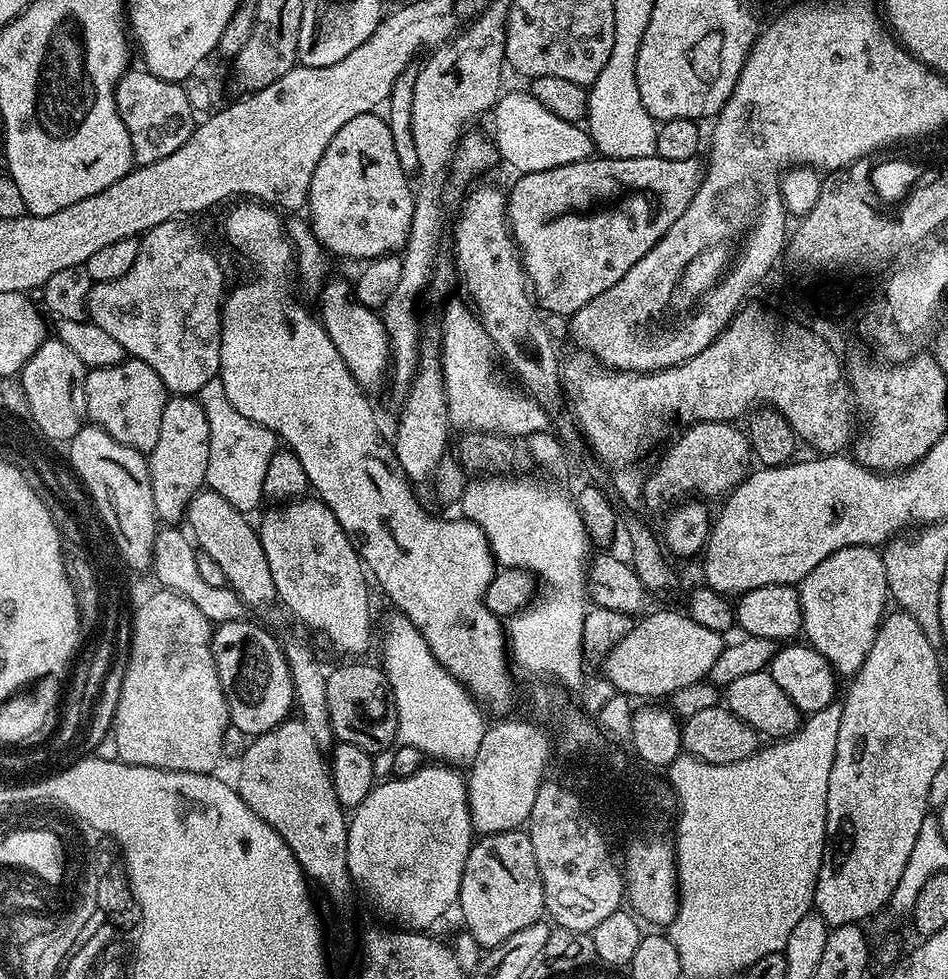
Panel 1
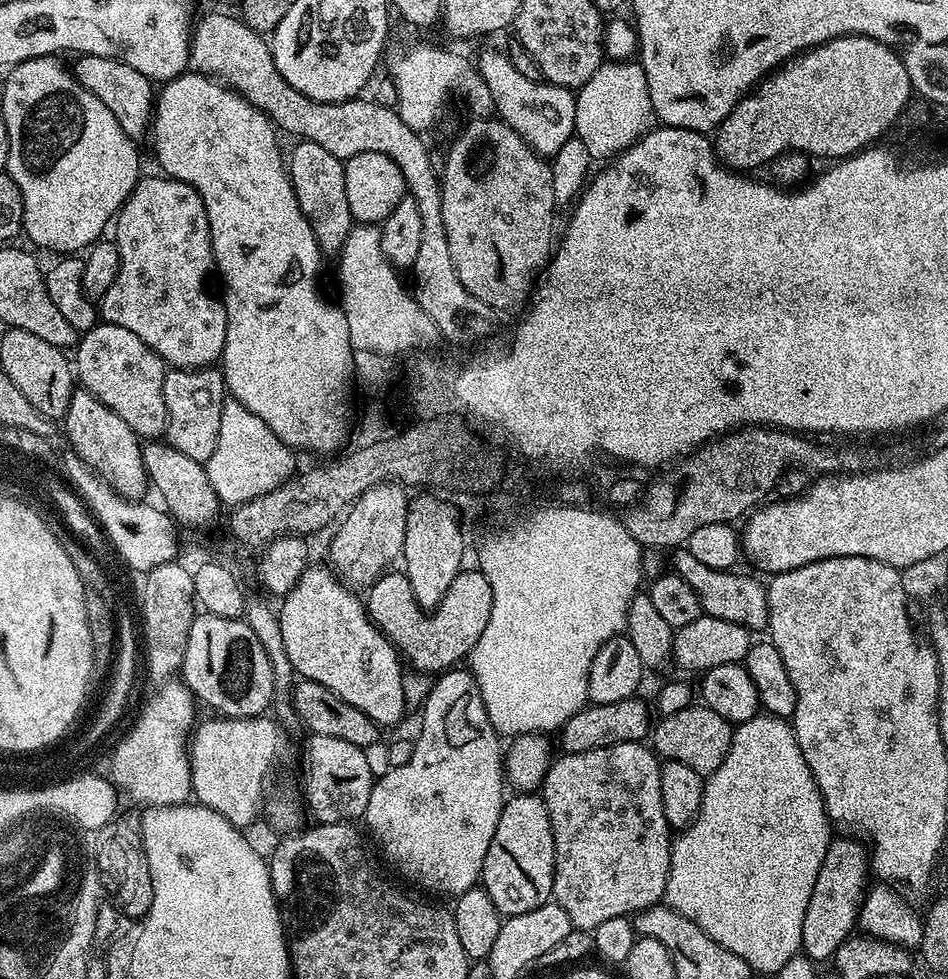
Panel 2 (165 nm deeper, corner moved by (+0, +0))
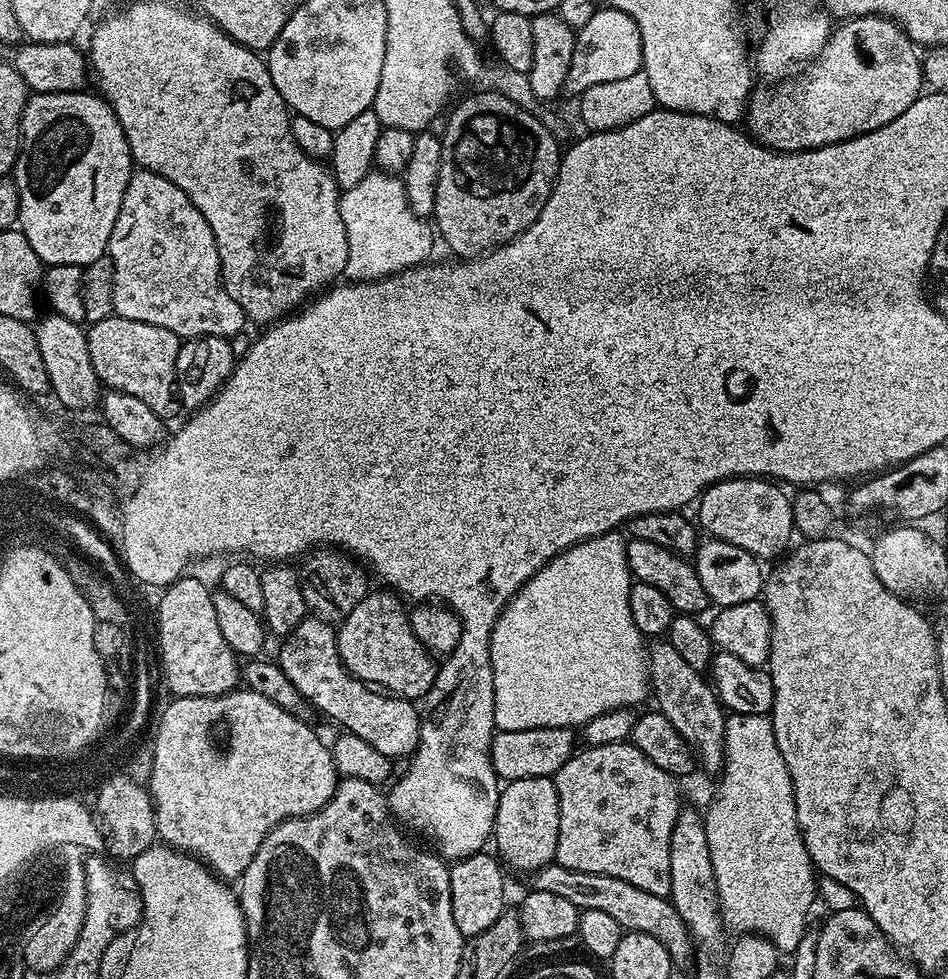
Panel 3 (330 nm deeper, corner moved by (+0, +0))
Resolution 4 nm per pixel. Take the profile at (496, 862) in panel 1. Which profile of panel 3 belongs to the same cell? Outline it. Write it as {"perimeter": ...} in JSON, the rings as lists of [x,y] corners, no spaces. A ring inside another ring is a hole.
{"perimeter":[[[553,777],[518,778],[507,781],[501,787],[494,844],[495,840],[495,851],[509,869],[512,867],[520,872],[535,874],[555,861],[558,846],[558,790]]]}

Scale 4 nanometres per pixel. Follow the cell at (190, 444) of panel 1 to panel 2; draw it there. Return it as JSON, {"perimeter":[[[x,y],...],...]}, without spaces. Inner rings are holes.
{"perimeter":[[[219,367],[172,368],[165,371],[162,394],[166,398],[168,431],[166,440],[187,457],[205,462],[218,445],[226,399],[224,373]]]}

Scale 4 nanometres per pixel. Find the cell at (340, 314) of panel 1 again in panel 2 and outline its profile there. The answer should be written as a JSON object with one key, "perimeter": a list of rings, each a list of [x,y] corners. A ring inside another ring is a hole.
{"perimeter":[[[300,140],[297,145],[292,156],[290,152],[287,157],[286,167],[294,186],[294,194],[298,198],[298,206],[302,206],[302,214],[306,214],[314,234],[320,240],[321,253],[339,253],[354,223],[350,202],[346,202],[345,161],[334,158],[334,154],[318,146],[318,142]]]}

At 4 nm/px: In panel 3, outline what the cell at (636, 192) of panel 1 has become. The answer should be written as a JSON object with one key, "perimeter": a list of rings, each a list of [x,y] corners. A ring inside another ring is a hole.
{"perimeter":[[[857,16],[851,17],[841,24],[843,24],[841,27],[839,25],[836,29],[833,29],[827,43],[824,44],[822,50],[818,52],[814,59],[809,61],[795,75],[794,79],[796,81],[787,81],[783,86],[780,86],[785,86],[784,88],[776,91],[762,90],[753,97],[752,95],[749,97],[744,122],[747,122],[749,128],[747,128],[747,131],[757,143],[778,152],[805,152],[807,149],[820,149],[822,146],[840,144],[842,141],[848,141],[852,137],[858,137],[863,133],[873,132],[884,125],[888,125],[894,118],[898,118],[900,114],[904,114],[922,94],[924,88],[923,63],[920,54],[917,54],[919,51],[909,36],[905,34],[904,29],[896,21],[885,16]]]}

